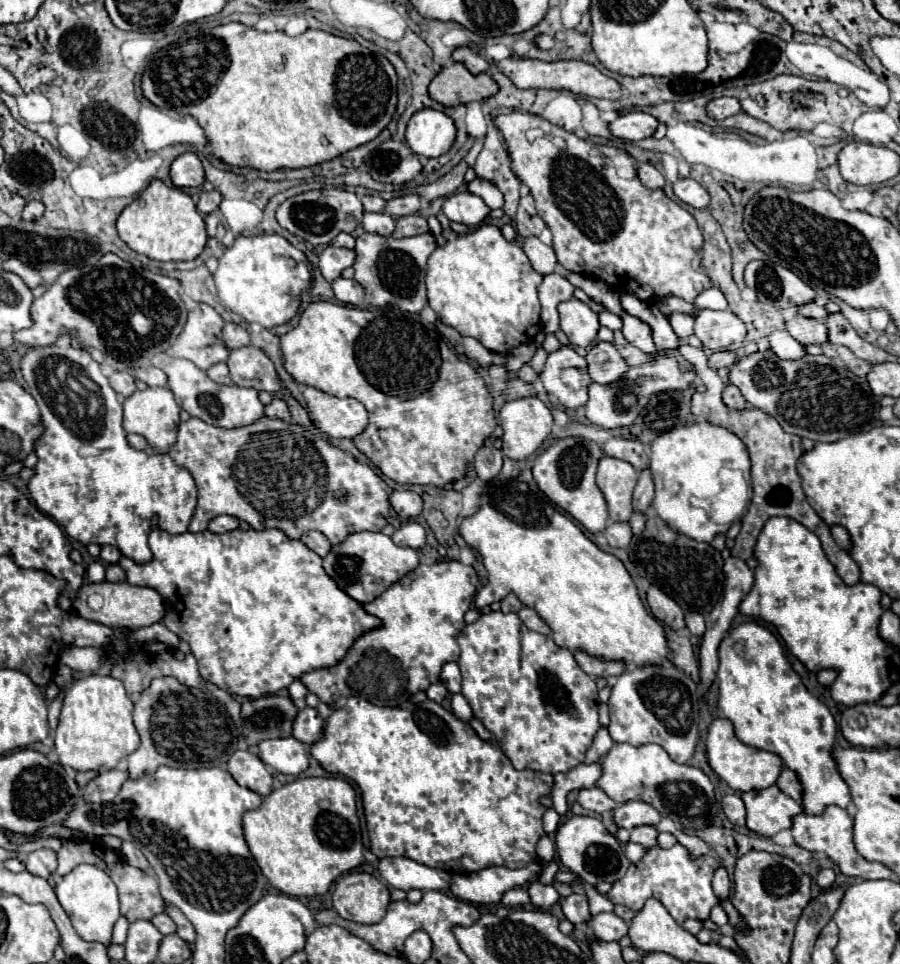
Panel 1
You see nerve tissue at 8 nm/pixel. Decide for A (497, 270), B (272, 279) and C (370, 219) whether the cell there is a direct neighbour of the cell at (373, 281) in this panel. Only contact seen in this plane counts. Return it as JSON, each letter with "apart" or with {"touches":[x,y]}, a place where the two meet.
{"A":{"touches":[425,275]},"B":"apart","C":{"touches":[378,234]}}

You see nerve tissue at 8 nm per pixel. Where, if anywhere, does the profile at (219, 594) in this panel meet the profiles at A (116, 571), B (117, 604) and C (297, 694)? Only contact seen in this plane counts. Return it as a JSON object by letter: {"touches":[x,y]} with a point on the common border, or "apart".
{"A":{"touches":[123,570]},"B":{"touches":[156,591]},"C":{"touches":[291,683]}}

